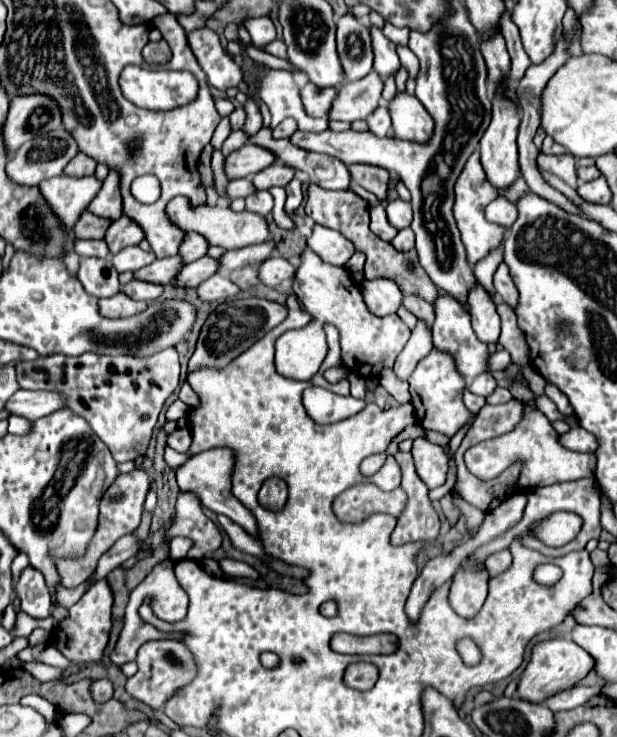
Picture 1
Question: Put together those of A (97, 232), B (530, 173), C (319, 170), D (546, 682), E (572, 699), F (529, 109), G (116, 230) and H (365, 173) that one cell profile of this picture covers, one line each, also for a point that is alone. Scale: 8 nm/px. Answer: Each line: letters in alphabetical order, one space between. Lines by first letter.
A
B F
C
D
E
G
H

